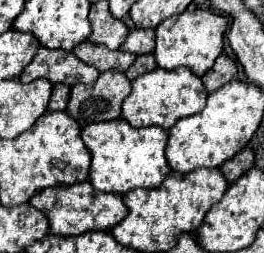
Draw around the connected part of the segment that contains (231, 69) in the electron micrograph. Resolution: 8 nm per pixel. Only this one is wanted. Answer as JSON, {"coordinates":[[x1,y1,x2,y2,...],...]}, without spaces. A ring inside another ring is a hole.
{"coordinates":[[222,53,216,59,216,63,212,65,212,69,202,77,202,81,204,81,204,87,208,89,208,93,212,93,212,91,220,89,222,85,226,85,228,81,232,81,236,77,236,73,238,73,236,63,228,55]]}

